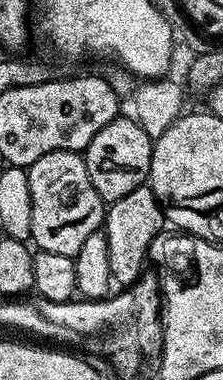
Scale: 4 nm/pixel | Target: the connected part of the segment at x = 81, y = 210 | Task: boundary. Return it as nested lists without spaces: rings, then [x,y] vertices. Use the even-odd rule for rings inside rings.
[[[74,150],[46,152],[46,156],[34,160],[34,164],[27,167],[27,172],[30,180],[30,204],[32,205],[31,241],[35,249],[58,252],[58,256],[75,258],[82,244],[86,244],[86,239],[94,236],[94,232],[103,227],[106,213],[105,202],[100,199],[98,192],[94,192],[94,184],[90,184],[90,172],[86,172],[83,157]]]

